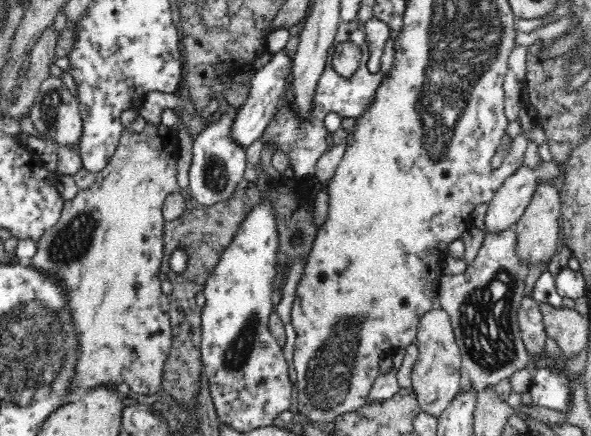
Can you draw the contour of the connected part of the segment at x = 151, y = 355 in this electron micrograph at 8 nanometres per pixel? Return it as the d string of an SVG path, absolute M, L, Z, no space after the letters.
M146 123L141 133L131 133L127 128L122 128L119 135L117 149L115 149L109 163L101 170L95 172L96 179L94 184L87 189L80 189L78 194L66 201L64 210L61 212L60 221L56 223L53 229L47 231L36 245L36 254L30 259L30 264L40 267L41 271L57 272L64 283L67 283L68 291L71 291L69 300L71 300L72 318L76 323L76 330L80 332L80 355L79 362L76 363L76 374L73 376L79 389L75 393L90 389L92 387L105 385L118 385L125 383L129 385L131 391L139 394L160 393L161 375L169 349L172 344L172 327L170 324L170 297L161 290L161 280L158 278L159 265L163 253L163 225L166 222L163 219L162 208L165 197L173 192L182 192L177 184L177 160L175 156L175 141L178 141L174 129L165 129L164 125L150 125Z

